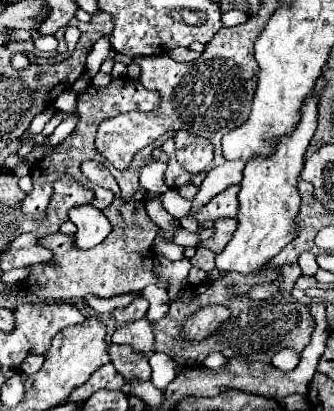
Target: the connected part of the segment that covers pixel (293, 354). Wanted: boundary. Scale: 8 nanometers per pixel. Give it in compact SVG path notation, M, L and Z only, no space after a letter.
M284 347L284 349L280 349L274 357L272 357L272 365L276 367L276 369L280 369L280 371L292 371L296 365L298 365L298 361L300 361L300 355L298 355L298 351L296 349L292 349L292 347Z

